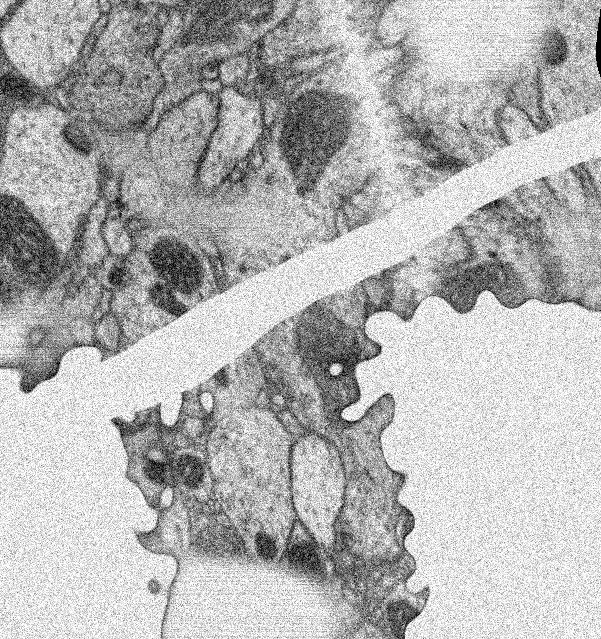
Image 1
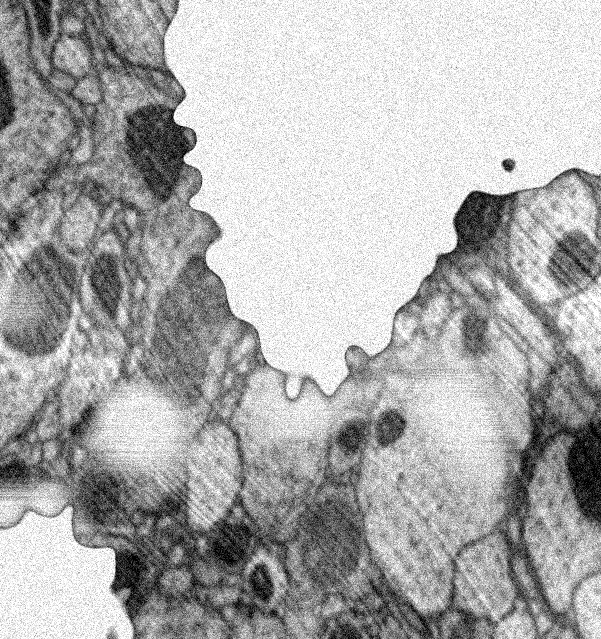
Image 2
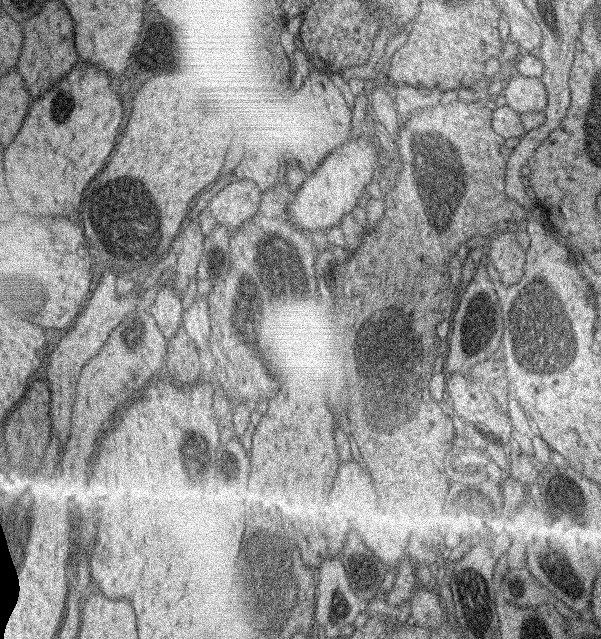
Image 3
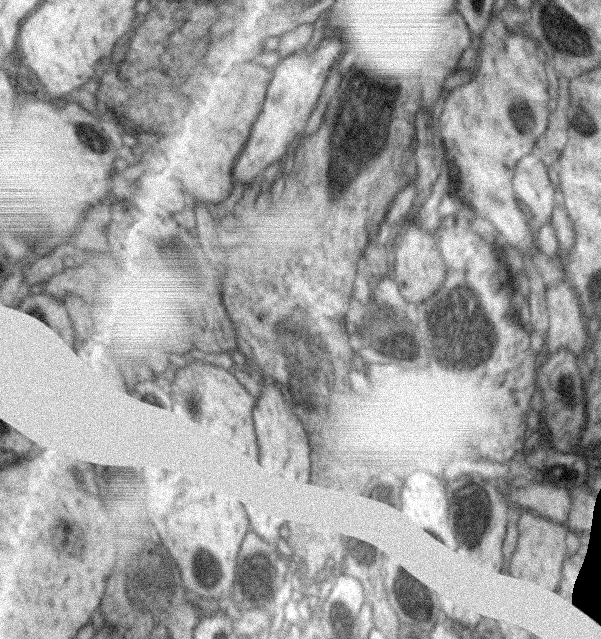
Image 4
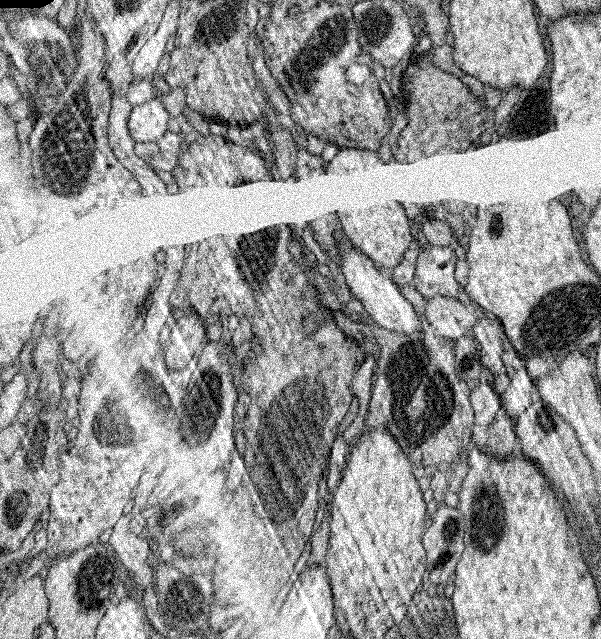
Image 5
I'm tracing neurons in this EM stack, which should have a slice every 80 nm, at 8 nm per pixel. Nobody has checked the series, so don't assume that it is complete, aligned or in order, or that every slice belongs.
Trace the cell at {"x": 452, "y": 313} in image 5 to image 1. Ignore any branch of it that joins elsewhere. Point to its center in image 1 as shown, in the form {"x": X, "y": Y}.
{"x": 116, "y": 234}

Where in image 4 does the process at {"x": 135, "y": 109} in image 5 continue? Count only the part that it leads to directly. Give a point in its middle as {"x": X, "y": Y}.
{"x": 452, "y": 32}

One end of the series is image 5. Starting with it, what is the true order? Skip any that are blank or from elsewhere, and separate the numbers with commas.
5, 3, 2, 1, 4

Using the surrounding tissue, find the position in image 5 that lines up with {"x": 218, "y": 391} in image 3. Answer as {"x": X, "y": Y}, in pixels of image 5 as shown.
{"x": 468, "y": 459}

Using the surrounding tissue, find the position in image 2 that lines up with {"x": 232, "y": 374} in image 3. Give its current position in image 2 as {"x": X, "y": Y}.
{"x": 357, "y": 357}

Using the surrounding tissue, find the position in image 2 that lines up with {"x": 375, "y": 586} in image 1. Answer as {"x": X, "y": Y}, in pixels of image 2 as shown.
{"x": 152, "y": 540}

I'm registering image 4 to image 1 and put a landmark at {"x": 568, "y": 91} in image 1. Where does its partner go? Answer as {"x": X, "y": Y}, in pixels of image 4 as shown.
{"x": 594, "y": 157}

